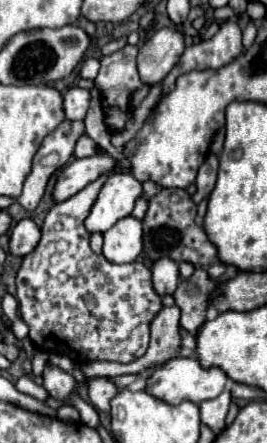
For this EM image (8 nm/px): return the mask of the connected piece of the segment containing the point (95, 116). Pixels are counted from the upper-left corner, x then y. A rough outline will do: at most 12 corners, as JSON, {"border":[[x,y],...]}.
{"border":[[90,89],[90,109],[86,113],[86,135],[102,151],[114,157],[121,168],[131,167],[122,149],[110,143],[104,123],[100,89]]}

